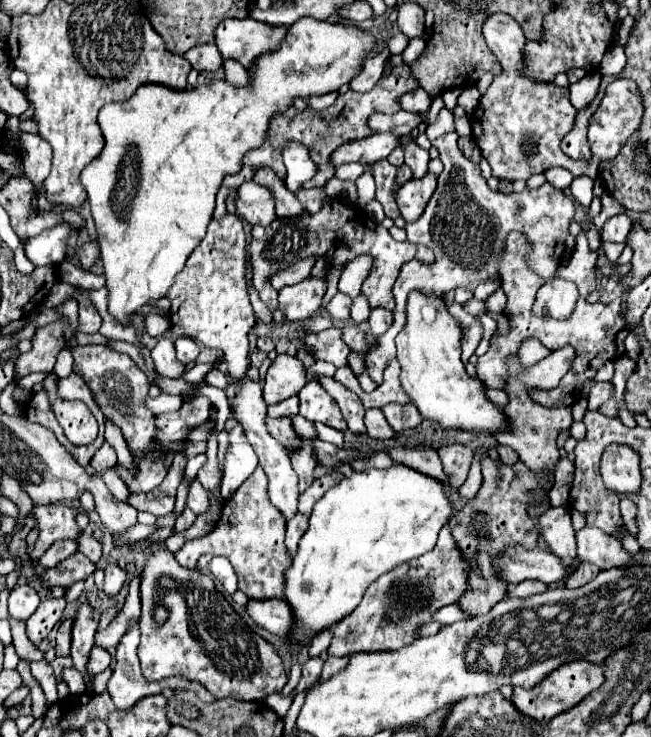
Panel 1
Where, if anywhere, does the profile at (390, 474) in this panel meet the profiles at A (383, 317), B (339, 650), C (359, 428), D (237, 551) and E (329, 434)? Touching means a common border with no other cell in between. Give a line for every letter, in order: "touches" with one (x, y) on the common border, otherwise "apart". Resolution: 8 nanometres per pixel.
A: apart
B: touches (386, 572)
C: apart
D: touches (283, 577)
E: apart

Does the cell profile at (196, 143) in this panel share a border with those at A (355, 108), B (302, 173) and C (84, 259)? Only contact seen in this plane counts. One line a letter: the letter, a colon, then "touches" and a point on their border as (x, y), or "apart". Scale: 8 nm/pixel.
A: touches (243, 157)
B: apart
C: touches (99, 249)

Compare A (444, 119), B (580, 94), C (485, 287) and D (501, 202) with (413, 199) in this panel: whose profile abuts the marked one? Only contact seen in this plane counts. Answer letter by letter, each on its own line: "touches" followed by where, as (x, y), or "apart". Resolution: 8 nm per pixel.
A: apart
B: apart
C: apart
D: touches (427, 202)

